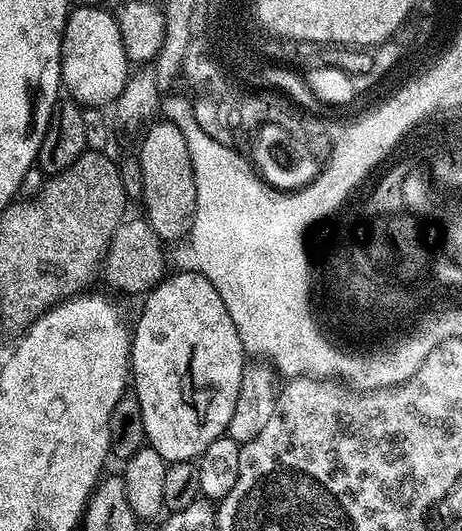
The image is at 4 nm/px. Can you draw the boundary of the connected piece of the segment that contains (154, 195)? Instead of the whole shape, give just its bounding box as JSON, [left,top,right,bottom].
[136,120,196,244]

